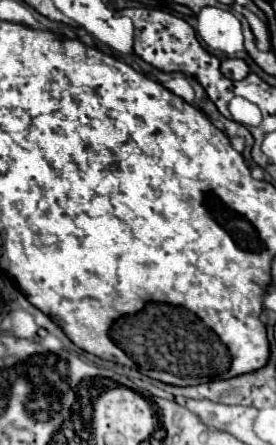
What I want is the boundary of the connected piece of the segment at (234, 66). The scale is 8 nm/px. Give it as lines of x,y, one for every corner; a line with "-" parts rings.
225,58
221,62
221,72
227,76
227,78
233,78
233,80
243,80
247,74
249,74
249,66
239,60
239,58

